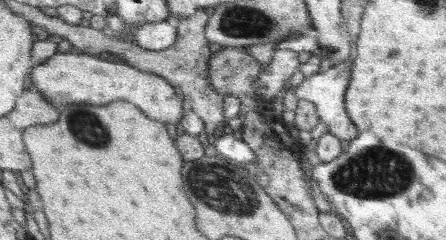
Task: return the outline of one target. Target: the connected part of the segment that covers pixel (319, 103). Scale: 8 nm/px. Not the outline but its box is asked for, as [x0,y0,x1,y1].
[295,59,359,144]

